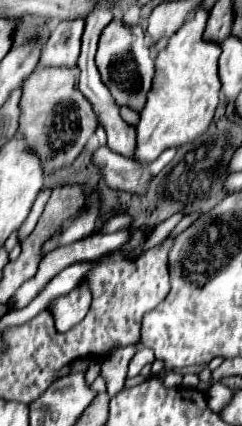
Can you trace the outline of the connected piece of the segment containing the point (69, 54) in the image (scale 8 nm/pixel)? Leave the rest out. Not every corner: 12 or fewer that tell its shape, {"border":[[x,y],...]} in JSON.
{"border":[[84,19],[58,23],[42,67],[76,67]]}

